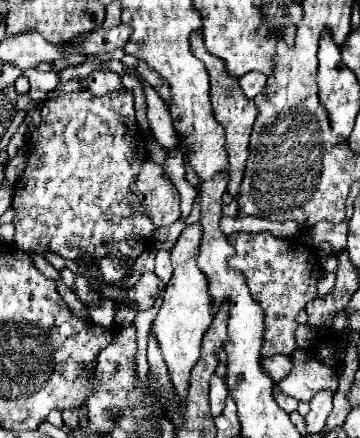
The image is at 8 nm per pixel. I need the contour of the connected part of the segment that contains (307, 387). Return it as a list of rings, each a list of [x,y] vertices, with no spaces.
[[[298,348],[292,354],[294,368],[292,372],[274,384],[274,396],[278,392],[284,392],[288,396],[294,396],[296,400],[310,402],[310,398],[320,390],[332,390],[338,388],[338,370],[324,366],[314,352],[306,348]]]

